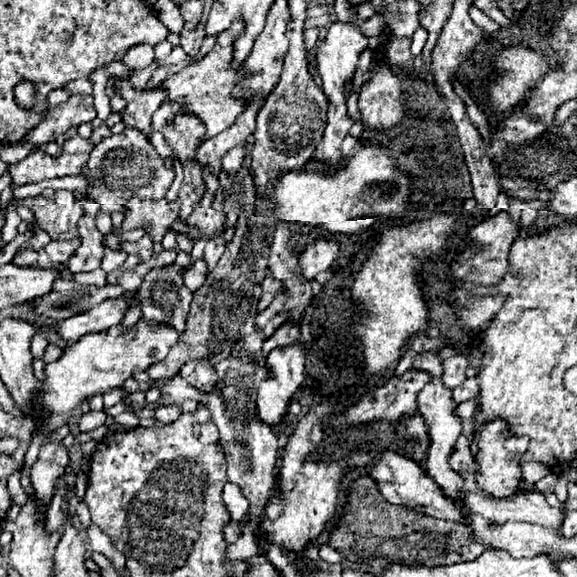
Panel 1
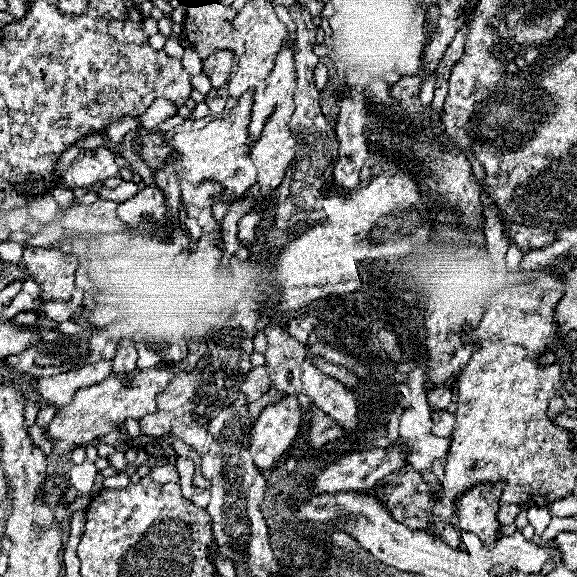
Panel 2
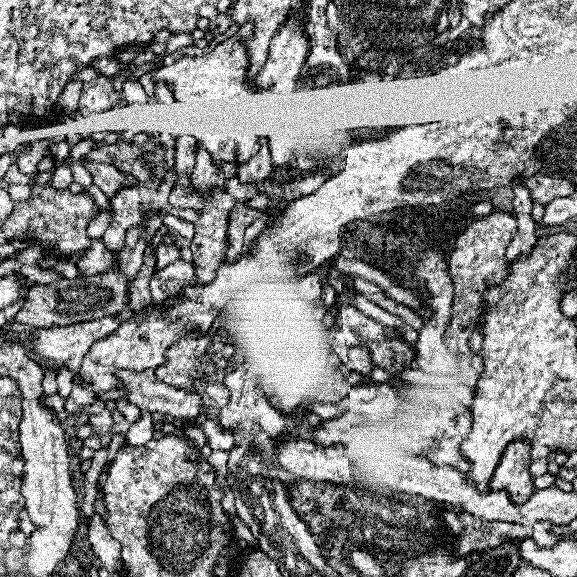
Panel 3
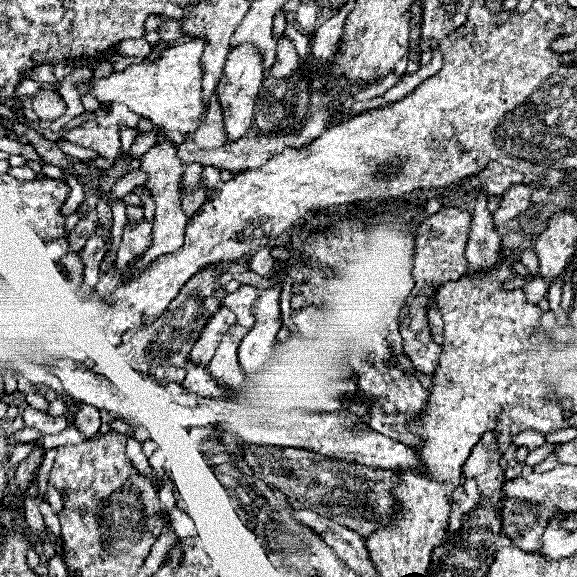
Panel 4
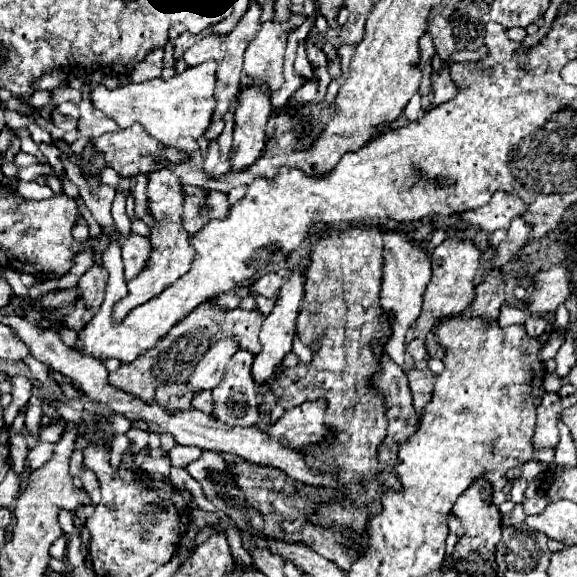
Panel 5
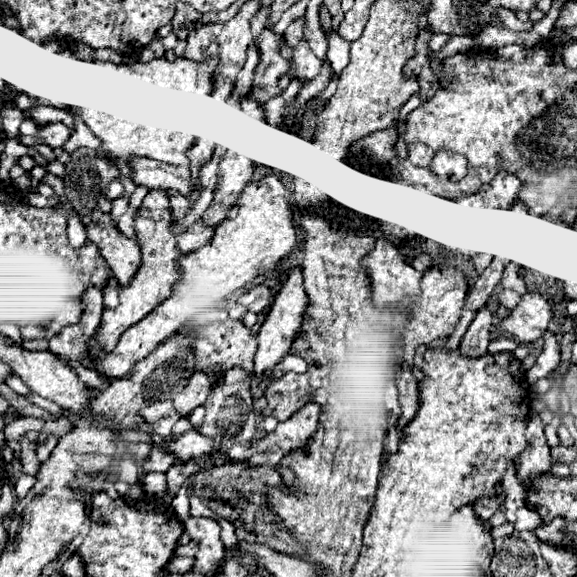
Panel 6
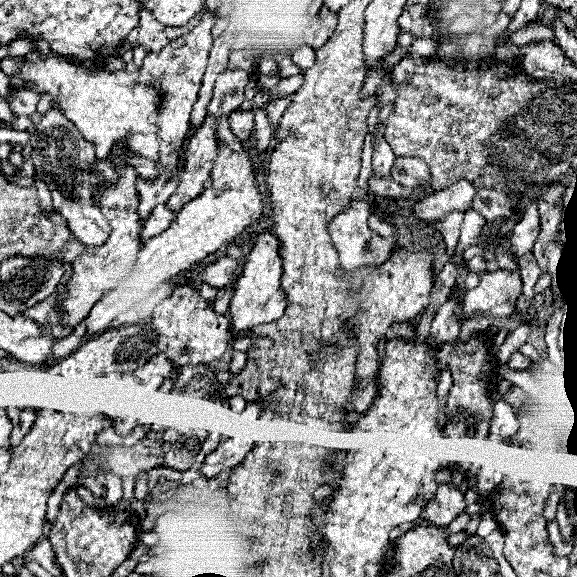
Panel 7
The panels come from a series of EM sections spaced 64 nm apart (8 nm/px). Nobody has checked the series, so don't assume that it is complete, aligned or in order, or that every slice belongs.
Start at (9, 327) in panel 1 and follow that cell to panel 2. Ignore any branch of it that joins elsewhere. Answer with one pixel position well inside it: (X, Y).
(34, 565)

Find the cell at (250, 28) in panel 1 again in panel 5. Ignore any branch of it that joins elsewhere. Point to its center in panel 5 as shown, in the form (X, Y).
(228, 50)

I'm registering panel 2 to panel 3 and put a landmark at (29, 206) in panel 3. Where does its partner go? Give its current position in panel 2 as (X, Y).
(14, 264)

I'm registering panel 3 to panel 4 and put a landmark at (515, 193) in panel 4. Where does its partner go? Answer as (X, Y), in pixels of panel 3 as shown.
(554, 207)

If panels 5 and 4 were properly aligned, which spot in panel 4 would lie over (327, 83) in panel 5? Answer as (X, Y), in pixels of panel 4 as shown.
(312, 59)

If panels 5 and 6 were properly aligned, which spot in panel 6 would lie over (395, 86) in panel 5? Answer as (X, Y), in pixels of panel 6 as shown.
(400, 72)

